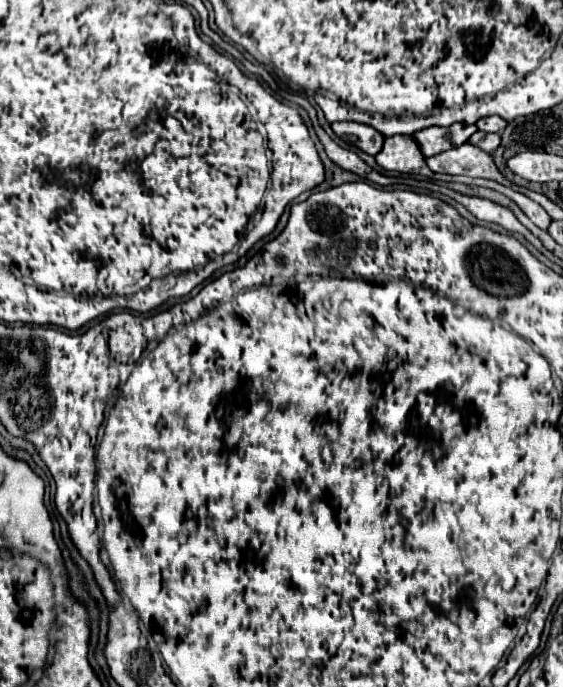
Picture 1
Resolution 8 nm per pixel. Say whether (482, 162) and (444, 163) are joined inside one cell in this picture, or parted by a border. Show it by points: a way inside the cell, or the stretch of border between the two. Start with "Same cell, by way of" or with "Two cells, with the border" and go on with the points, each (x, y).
Same cell, by way of (459, 157)

